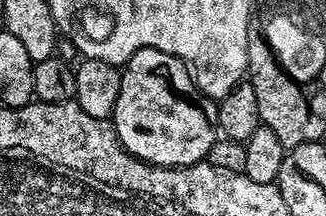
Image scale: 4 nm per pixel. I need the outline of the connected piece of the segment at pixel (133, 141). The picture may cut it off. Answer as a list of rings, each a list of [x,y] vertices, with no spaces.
[[[140,48],[121,67],[121,71],[120,96],[116,100],[112,121],[122,149],[135,154],[143,162],[151,162],[153,166],[194,166],[203,161],[219,133],[219,103],[207,94],[200,93],[190,69],[168,52]]]

